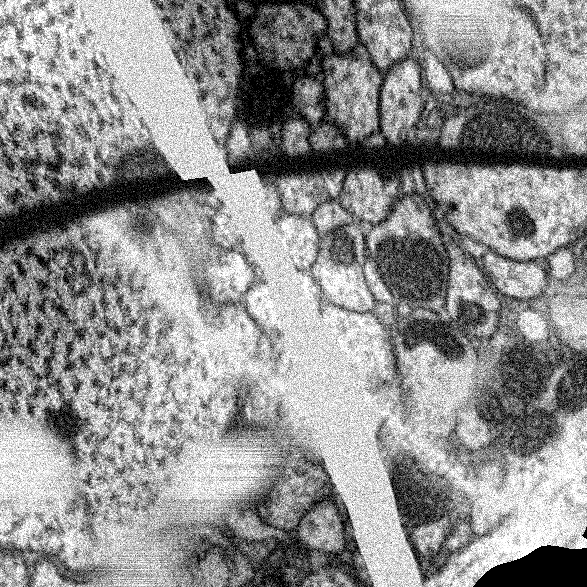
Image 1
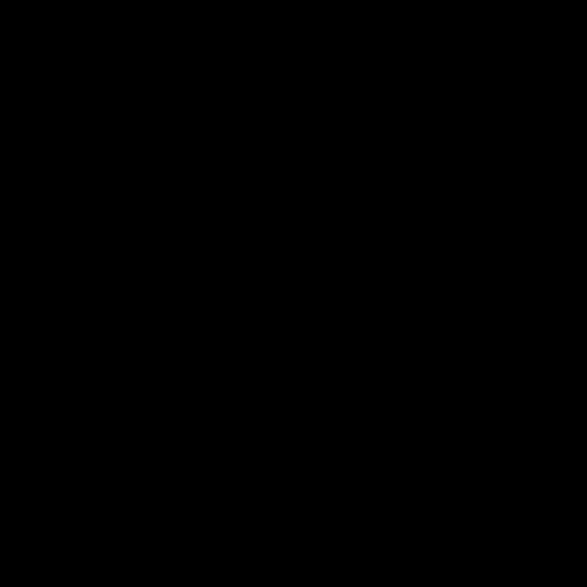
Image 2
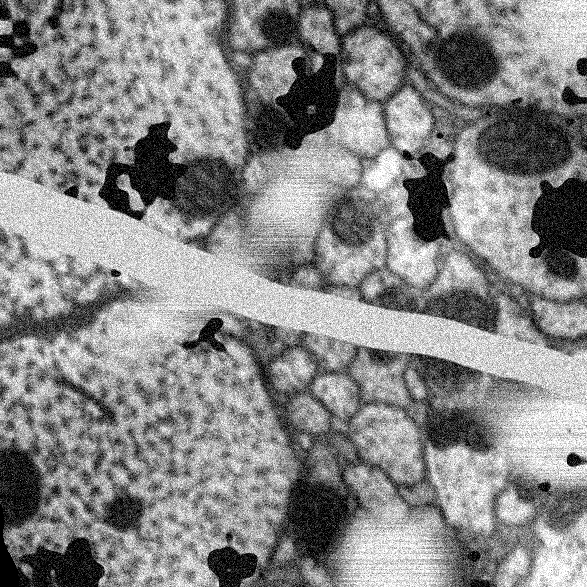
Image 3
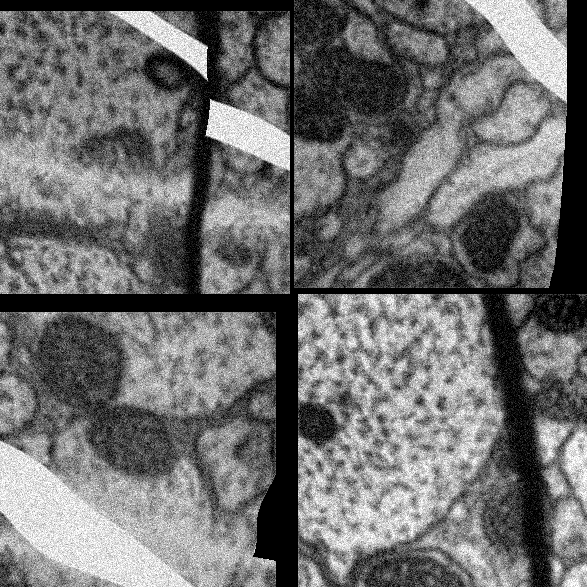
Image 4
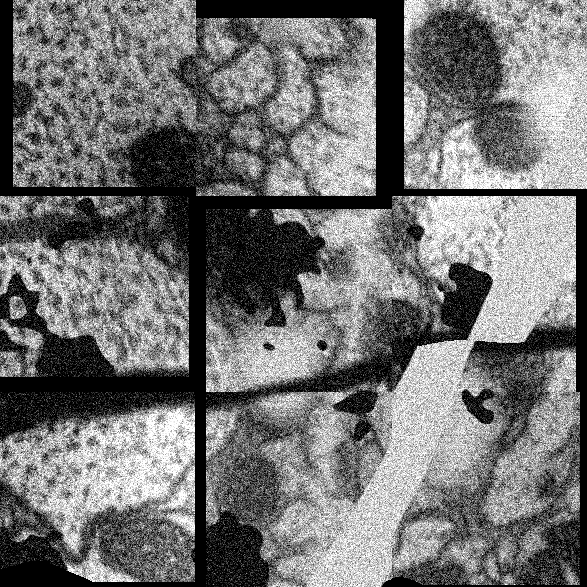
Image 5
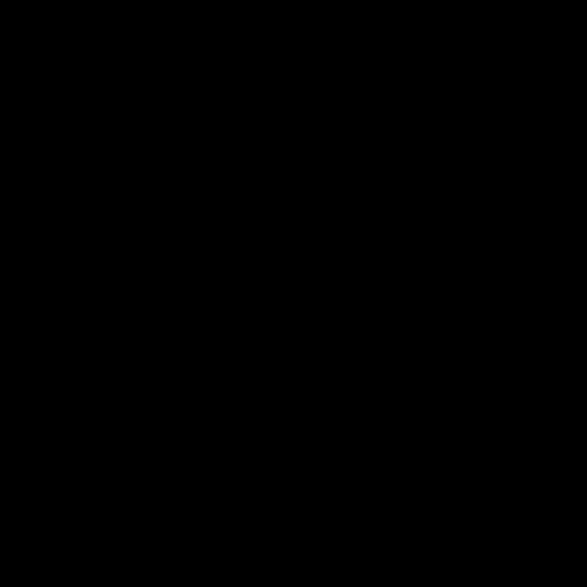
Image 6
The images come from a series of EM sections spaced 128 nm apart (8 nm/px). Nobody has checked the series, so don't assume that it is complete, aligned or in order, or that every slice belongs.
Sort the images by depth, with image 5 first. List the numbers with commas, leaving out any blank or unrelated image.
5, 4, 3, 1

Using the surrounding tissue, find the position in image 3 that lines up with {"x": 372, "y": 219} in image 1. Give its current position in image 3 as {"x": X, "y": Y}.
{"x": 418, "y": 278}

